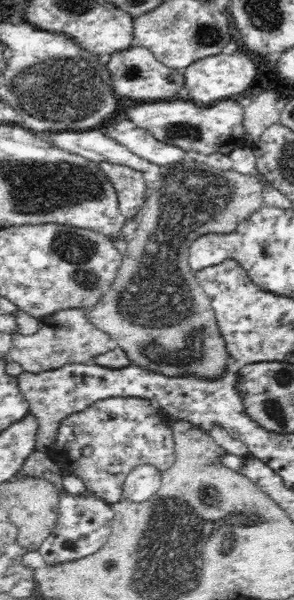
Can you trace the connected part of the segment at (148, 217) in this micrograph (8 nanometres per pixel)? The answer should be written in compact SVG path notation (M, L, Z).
M190 157L183 159L179 162L173 162L162 166L155 166L147 173L147 187L148 193L146 197L146 203L140 213L138 219L138 228L134 234L127 239L127 248L122 253L122 262L115 276L111 287L107 290L105 295L93 306L88 309L87 317L91 320L91 323L111 336L111 339L115 341L115 346L123 348L123 351L127 354L128 359L132 364L136 364L138 367L143 368L145 372L154 372L165 376L185 376L191 375L199 378L205 378L205 380L213 380L224 375L228 363L232 361L231 355L228 355L227 346L225 346L224 339L220 335L219 328L217 327L217 321L215 313L212 311L211 302L207 294L198 284L196 278L196 272L190 268L188 264L189 246L201 235L207 233L227 234L238 229L240 222L245 221L255 210L259 210L263 203L264 188L261 181L247 174L236 172L235 170L221 170L208 167L205 162L198 157Z

